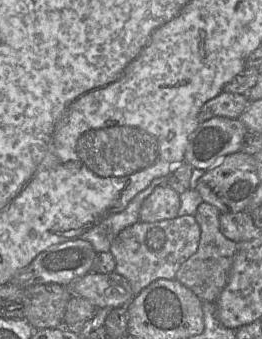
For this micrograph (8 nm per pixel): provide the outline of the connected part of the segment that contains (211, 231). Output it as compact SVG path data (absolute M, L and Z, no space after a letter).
M202 202L194 215L200 227L197 251L177 270L175 280L190 289L201 301L215 303L225 287L232 267L236 243L227 239L219 226L220 211L211 204Z

